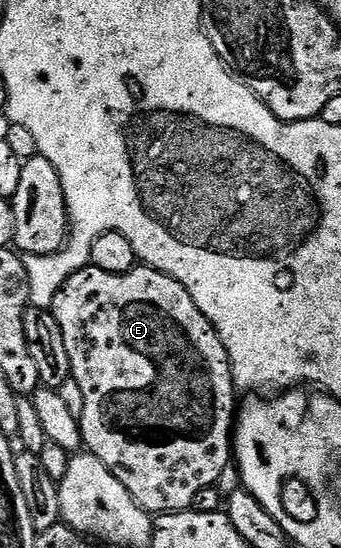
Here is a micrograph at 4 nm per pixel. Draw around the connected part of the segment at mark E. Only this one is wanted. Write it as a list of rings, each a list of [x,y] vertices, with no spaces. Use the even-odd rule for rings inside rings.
[[[90,266],[82,268],[73,278],[66,280],[49,311],[57,318],[57,326],[65,334],[65,350],[69,354],[71,363],[71,379],[81,386],[81,394],[87,399],[85,414],[81,414],[79,425],[83,435],[83,448],[90,455],[100,460],[107,469],[129,490],[129,494],[135,499],[148,514],[162,514],[165,512],[185,512],[194,505],[197,494],[206,488],[214,488],[223,479],[224,470],[233,460],[233,425],[237,419],[237,389],[235,380],[231,377],[231,363],[229,354],[217,334],[217,330],[197,310],[197,302],[189,298],[189,290],[181,286],[173,278],[165,273],[158,272],[156,268],[136,266],[125,274],[105,274],[105,270],[97,270]]]

